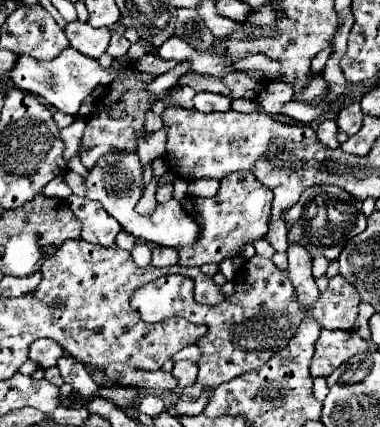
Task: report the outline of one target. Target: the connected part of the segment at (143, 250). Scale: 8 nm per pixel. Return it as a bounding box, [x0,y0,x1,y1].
[132,242,150,266]

